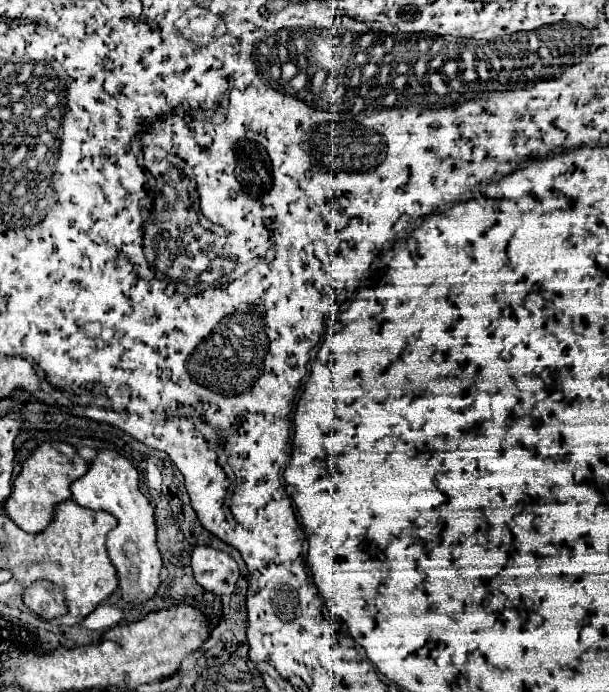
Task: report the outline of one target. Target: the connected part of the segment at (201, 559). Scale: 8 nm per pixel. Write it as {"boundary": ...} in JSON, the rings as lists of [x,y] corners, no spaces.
{"boundary":[[[195,547],[191,553],[191,569],[195,581],[213,595],[231,595],[235,589],[235,581],[239,577],[237,563],[231,555],[211,549],[211,547]]]}

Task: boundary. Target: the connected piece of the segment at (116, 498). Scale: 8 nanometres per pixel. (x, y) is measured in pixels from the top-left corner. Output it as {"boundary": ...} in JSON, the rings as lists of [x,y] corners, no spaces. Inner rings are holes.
{"boundary":[[[99,451],[95,463],[89,465],[89,473],[71,485],[73,499],[87,509],[103,509],[117,517],[117,527],[107,535],[107,555],[117,569],[119,593],[127,607],[141,607],[155,597],[161,579],[159,571],[163,567],[157,549],[157,527],[153,517],[153,507],[149,499],[139,491],[137,469],[115,451]]]}

